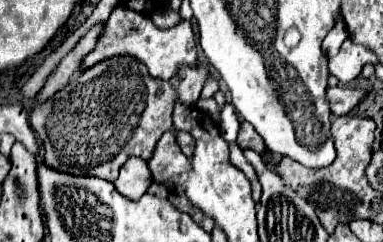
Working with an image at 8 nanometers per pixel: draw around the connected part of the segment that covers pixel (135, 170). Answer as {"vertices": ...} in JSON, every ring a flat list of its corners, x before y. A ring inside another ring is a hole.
{"vertices":[[132,157,120,169,120,175,118,175,114,185,116,185,118,193,136,201,146,193,150,183,152,183,152,175,150,175,150,169,148,169,146,161]]}

